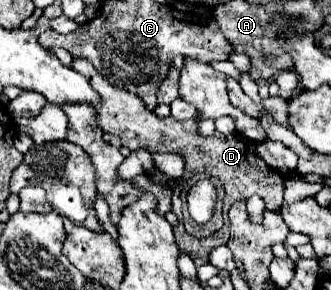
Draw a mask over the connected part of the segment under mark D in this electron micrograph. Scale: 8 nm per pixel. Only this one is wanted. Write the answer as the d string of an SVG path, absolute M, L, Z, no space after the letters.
M74 59L70 65L74 71L82 73L90 85L94 87L94 91L98 91L100 95L100 105L94 107L96 113L96 123L104 133L116 135L122 139L122 145L128 147L130 151L136 151L138 147L148 147L150 151L156 153L178 153L186 159L186 175L182 179L176 181L173 193L172 212L178 218L176 229L176 239L180 249L184 249L196 267L208 263L208 255L214 247L222 245L228 241L228 233L224 233L224 227L214 235L214 237L206 237L206 239L196 239L190 237L184 227L182 227L182 201L180 199L184 186L187 181L196 175L196 173L210 173L212 177L218 177L224 185L224 209L230 209L230 205L238 199L248 199L252 195L258 195L264 199L266 203L266 211L276 211L282 205L282 197L284 197L284 179L280 173L276 173L274 169L270 169L256 153L256 141L250 141L242 135L222 135L222 133L214 133L212 137L200 137L196 133L196 123L194 121L176 121L174 117L164 117L160 119L156 113L148 111L144 101L138 99L138 95L132 95L124 89L118 89L114 85L110 85L88 59Z

